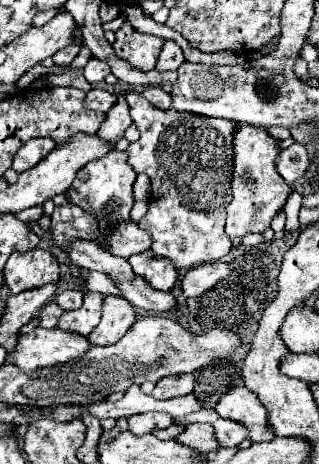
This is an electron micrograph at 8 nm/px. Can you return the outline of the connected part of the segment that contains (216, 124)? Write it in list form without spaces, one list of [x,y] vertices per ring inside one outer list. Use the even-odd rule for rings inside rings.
[[[125,91],[125,101],[129,103],[133,123],[137,125],[141,133],[139,141],[131,143],[127,149],[129,165],[133,165],[137,173],[145,173],[151,179],[149,211],[137,223],[141,229],[149,231],[149,235],[153,237],[151,251],[159,257],[173,261],[177,271],[219,261],[233,247],[223,227],[225,227],[225,217],[227,217],[227,205],[231,203],[233,135],[235,135],[237,123],[227,121],[227,119],[193,115],[193,113],[179,113],[175,109],[161,111],[153,107],[139,91]]]

